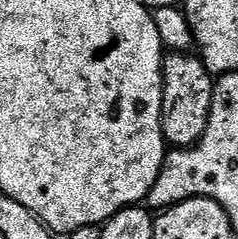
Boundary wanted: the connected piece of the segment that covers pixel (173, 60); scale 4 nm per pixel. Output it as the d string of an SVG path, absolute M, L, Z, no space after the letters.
M170 52L162 68L162 131L167 143L174 148L195 146L208 128L215 75L201 57L190 52Z

